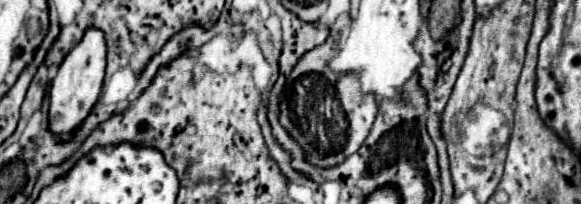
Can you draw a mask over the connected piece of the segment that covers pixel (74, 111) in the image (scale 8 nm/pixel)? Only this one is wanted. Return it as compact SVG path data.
M89 27L83 35L83 39L77 43L75 49L67 53L63 59L55 79L51 81L51 109L49 109L49 129L57 135L71 133L93 109L93 105L99 99L103 75L105 75L105 61L107 61L107 41L105 33L97 27Z

